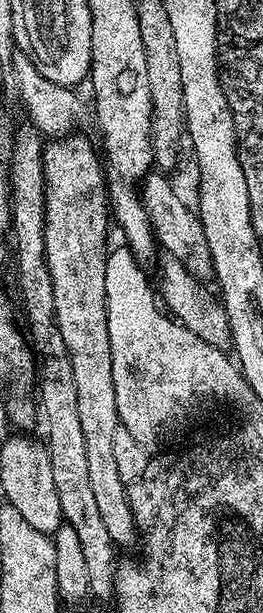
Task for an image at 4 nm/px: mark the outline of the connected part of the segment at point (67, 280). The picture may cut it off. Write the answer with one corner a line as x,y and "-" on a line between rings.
77,133
70,134
68,137
53,137
45,143
45,152
43,153
43,177
45,178
45,260
47,269
51,273
51,289
55,297
55,313
53,314
59,333
63,337
63,345
67,345
67,353
71,357
71,373
75,377
75,393
79,397
79,422
83,429
83,437
87,444
87,470
91,480
91,490
95,493
95,502
99,508
99,514
107,524
107,533
111,533
111,541
118,548
124,549
138,542
139,532
137,522
131,513
129,504
129,488
119,477
114,456
113,438
115,438
115,429
122,426
117,408
117,398
115,397
115,377
113,376
113,366
111,365
111,337
107,329
107,257
109,251
105,247
105,238
109,235
111,228
111,208
109,206
109,196
107,194
107,172
99,158
98,148
89,139

